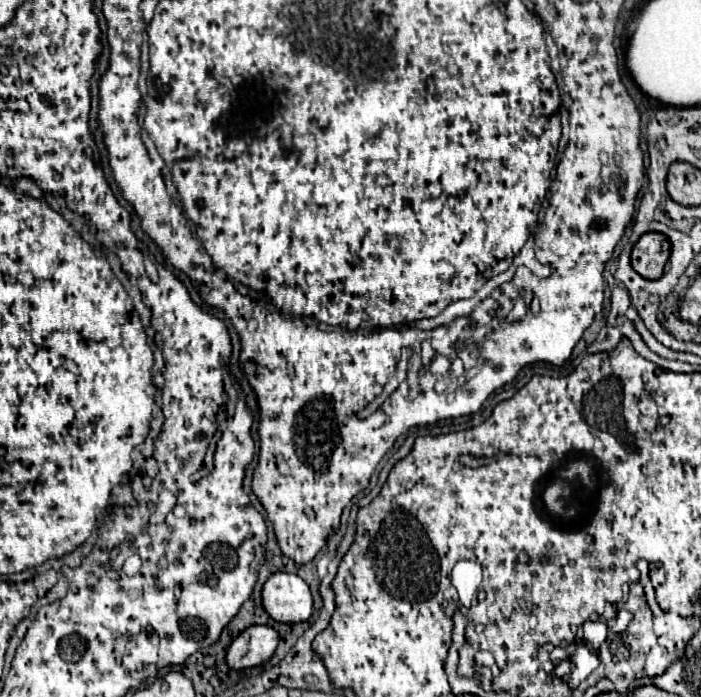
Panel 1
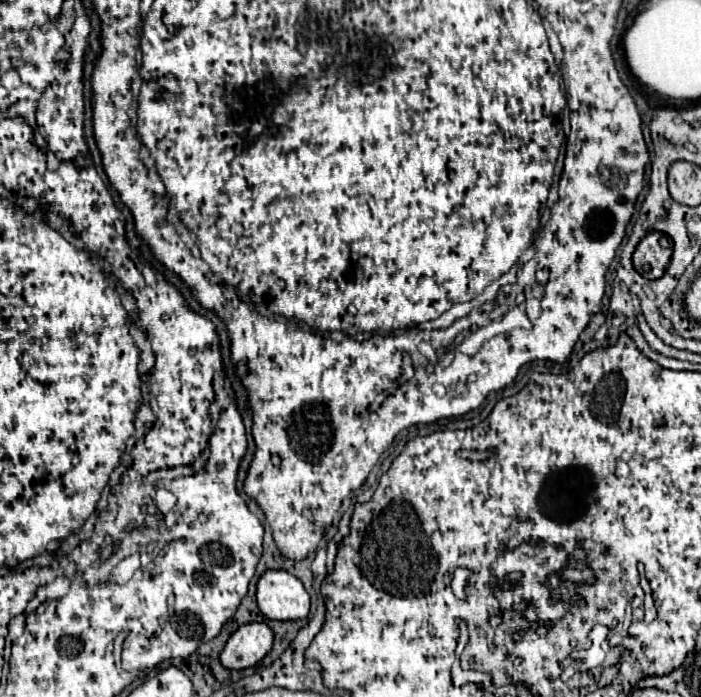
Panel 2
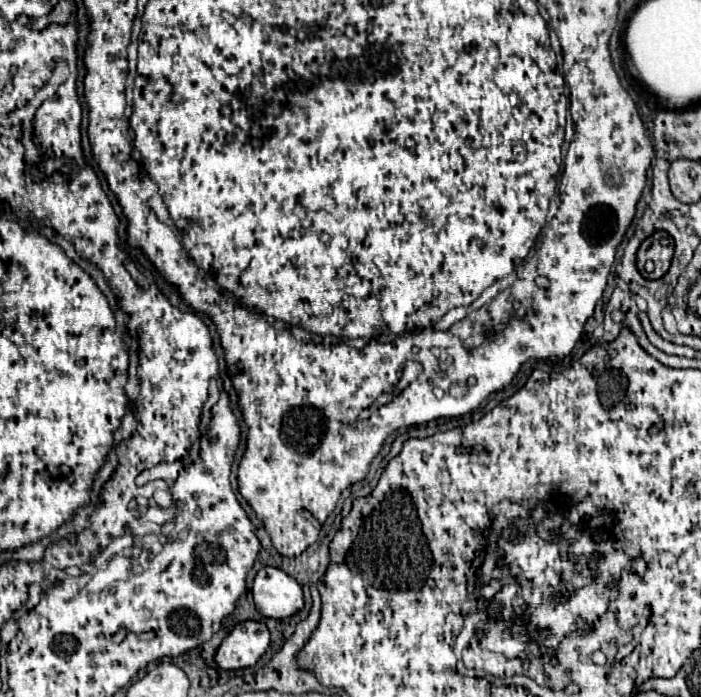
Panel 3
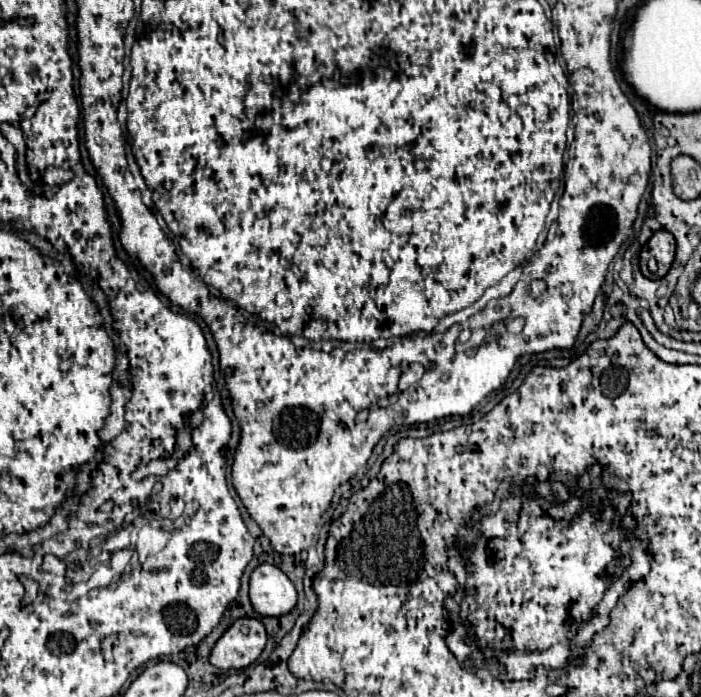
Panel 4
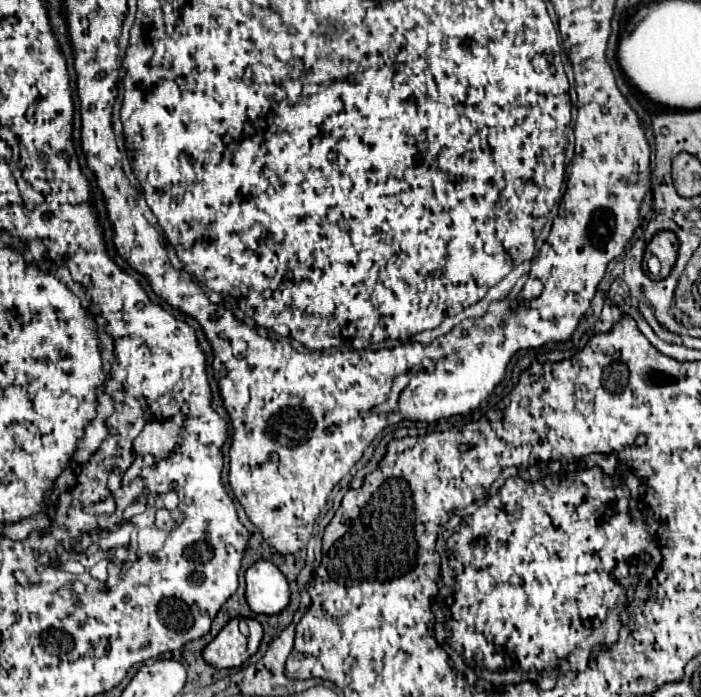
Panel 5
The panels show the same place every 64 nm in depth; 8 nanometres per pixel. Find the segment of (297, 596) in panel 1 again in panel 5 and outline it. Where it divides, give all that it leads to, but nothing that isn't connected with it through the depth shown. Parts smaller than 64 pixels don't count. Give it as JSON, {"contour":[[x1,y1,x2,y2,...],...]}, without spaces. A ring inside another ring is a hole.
{"contour":[[258,560,246,570,246,602,254,614,278,614,288,600,288,580,272,562]]}

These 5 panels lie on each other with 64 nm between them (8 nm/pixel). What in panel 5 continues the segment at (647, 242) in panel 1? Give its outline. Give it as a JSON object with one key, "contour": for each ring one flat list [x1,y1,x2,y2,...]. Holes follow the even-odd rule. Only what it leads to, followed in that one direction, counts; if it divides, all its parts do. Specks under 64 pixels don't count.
{"contour":[[658,232,658,234,650,240,650,244,648,244,644,260,648,260,650,256,656,256,656,258,660,260,662,270,660,270,660,274,656,274,656,276,650,274,650,272,646,272,646,274,648,274,652,280,662,280,662,278,666,278,666,276,670,274,676,258,678,258,678,238,676,238,676,234,674,234,674,232]]}

